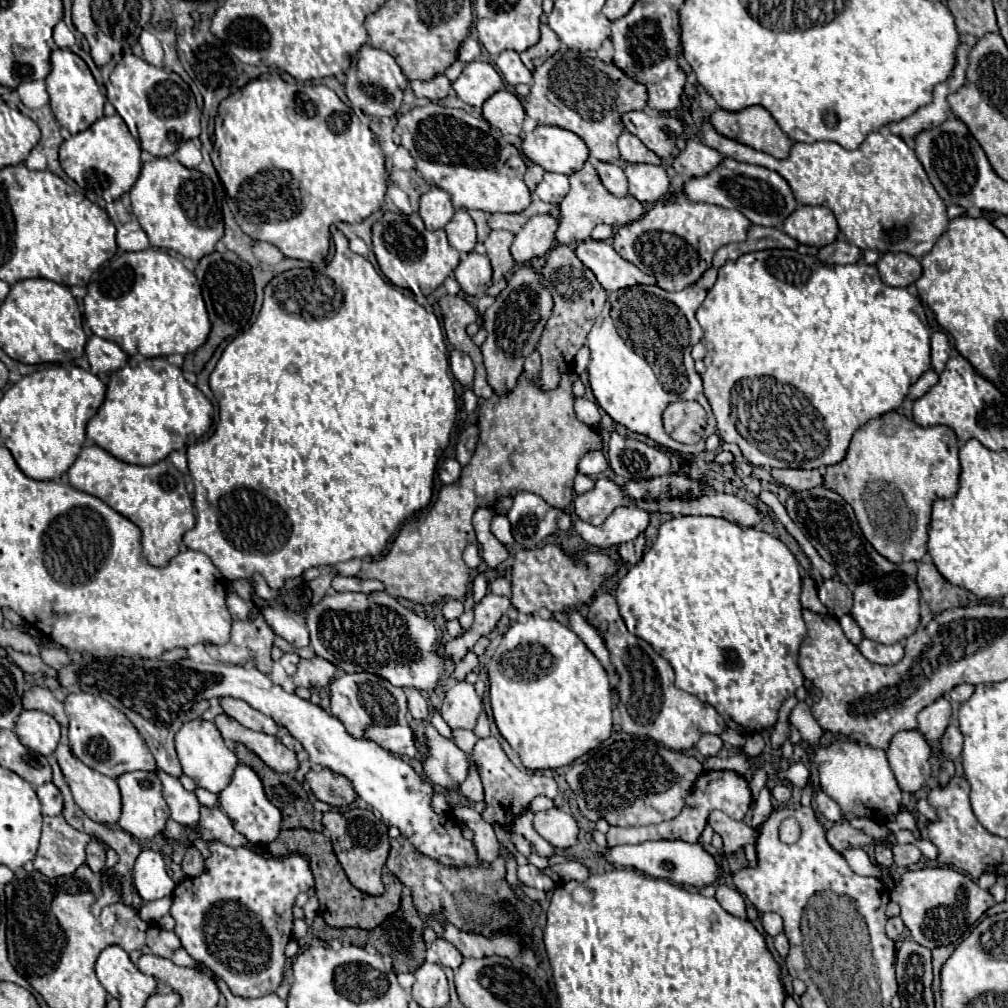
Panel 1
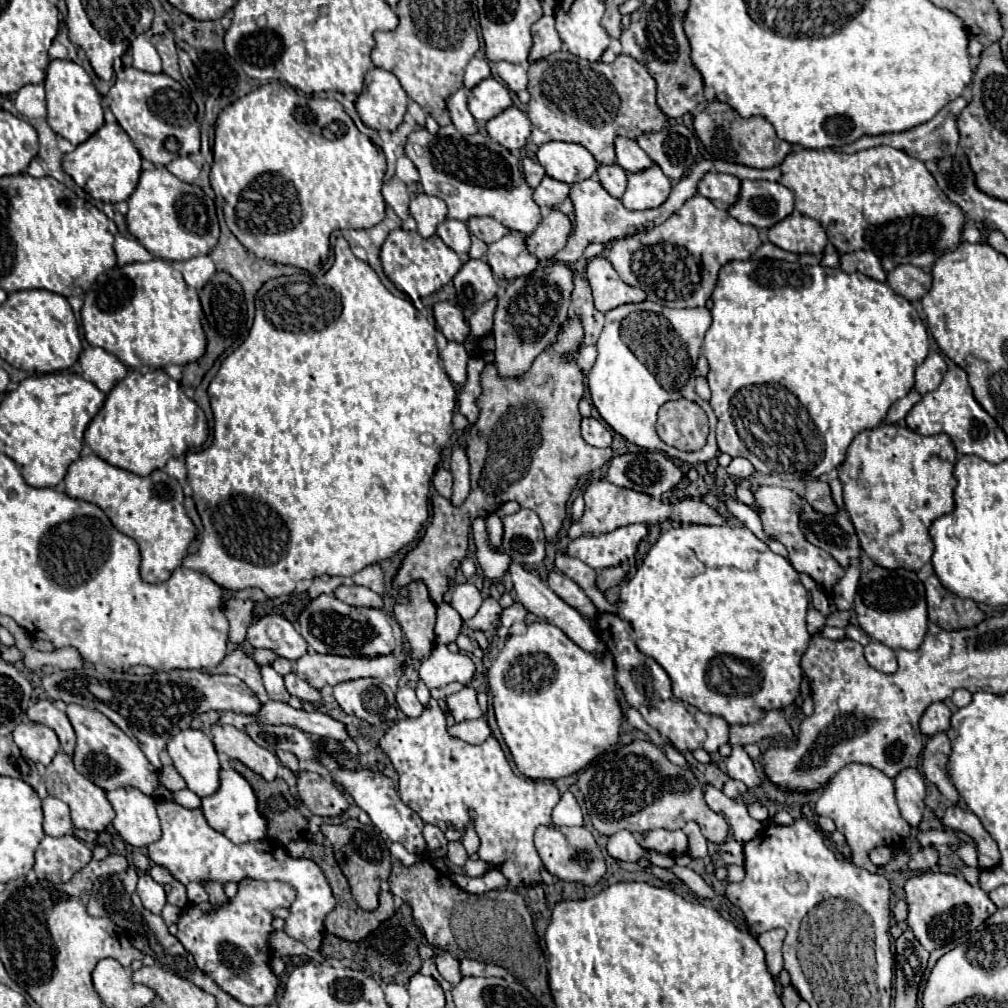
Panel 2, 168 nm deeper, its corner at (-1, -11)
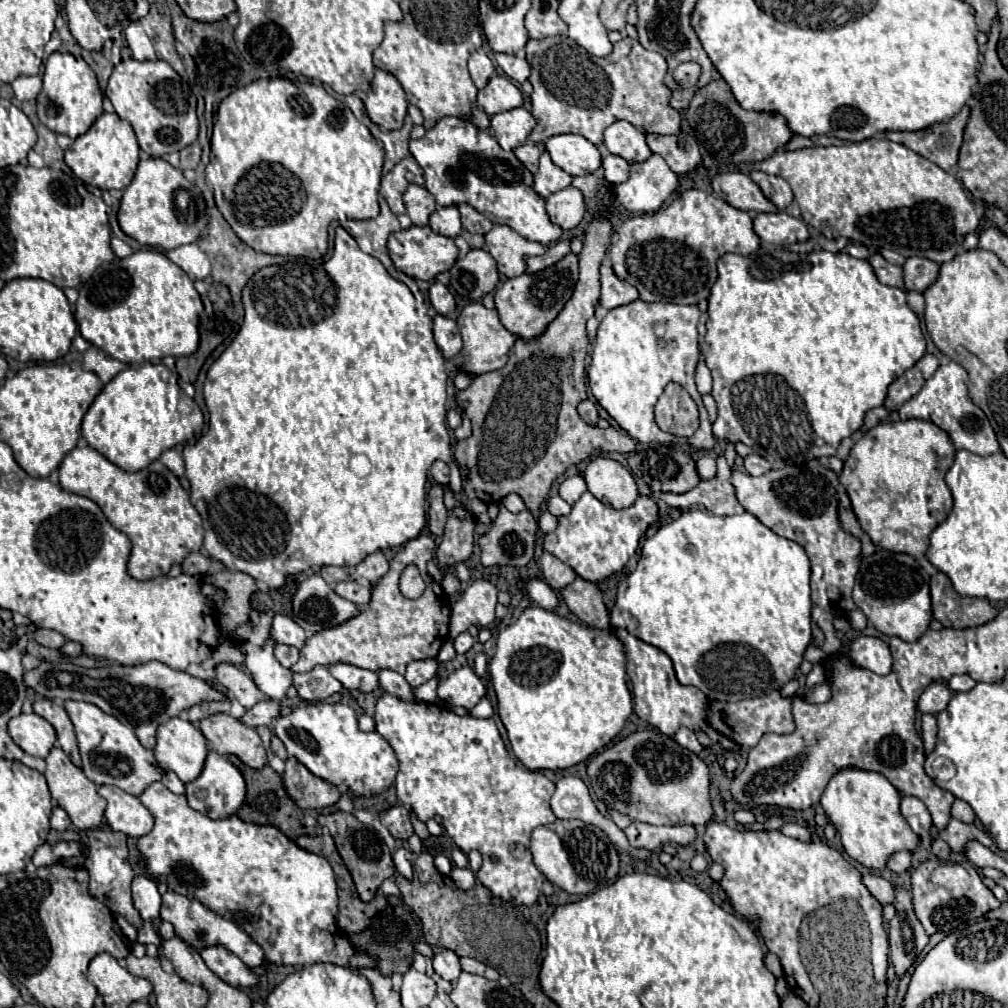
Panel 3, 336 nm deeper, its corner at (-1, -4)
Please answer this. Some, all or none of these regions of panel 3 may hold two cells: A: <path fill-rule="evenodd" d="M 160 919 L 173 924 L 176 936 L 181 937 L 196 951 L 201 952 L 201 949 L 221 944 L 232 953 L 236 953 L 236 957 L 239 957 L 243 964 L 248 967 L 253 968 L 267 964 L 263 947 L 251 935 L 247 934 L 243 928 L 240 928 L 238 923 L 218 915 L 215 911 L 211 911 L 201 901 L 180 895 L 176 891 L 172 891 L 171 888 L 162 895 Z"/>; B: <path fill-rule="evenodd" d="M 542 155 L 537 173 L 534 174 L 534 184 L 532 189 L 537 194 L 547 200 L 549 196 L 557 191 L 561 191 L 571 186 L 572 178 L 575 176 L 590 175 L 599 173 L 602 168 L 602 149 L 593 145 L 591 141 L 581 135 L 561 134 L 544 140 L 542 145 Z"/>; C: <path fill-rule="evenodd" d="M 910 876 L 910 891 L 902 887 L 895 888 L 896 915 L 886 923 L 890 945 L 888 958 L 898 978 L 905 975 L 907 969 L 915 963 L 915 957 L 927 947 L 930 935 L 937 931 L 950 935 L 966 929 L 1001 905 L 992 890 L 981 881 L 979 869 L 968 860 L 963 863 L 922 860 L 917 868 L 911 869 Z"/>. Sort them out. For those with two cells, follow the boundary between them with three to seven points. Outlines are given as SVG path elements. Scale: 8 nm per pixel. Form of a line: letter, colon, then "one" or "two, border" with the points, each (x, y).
A: one
B: two, border (543, 150), (546, 151), (555, 164), (572, 177)
C: two, border (910, 891), (913, 912), (928, 936)

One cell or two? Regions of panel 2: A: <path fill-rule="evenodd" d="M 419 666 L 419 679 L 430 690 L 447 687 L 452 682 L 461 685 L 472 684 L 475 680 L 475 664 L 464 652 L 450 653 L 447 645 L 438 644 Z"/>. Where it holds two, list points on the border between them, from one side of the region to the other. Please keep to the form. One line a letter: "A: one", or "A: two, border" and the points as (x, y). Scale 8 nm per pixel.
A: one

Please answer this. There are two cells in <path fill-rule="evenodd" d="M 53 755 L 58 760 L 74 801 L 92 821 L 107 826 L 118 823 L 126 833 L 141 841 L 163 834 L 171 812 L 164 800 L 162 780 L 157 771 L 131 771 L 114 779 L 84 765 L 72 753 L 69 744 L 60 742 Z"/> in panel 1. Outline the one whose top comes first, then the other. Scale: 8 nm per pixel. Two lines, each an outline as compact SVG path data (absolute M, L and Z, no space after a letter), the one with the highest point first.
M60 742L58 747L54 750L56 760L58 760L60 770L64 775L66 784L70 787L73 799L78 804L78 807L86 813L92 821L96 823L103 823L107 826L117 823L122 813L122 798L120 788L118 787L117 779L106 777L102 773L87 767L72 753L69 744Z
M131 771L117 777L122 798L122 813L117 823L126 833L137 840L154 839L164 832L168 819L171 819L170 809L164 800L162 780L157 771Z

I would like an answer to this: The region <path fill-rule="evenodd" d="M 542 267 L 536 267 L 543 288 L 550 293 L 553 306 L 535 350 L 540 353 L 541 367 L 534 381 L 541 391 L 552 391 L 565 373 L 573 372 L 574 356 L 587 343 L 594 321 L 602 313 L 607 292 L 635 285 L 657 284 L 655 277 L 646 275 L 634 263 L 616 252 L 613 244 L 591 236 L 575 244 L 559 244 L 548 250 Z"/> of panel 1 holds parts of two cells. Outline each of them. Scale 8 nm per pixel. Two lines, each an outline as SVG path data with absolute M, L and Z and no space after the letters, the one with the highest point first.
M591 236L574 244L576 257L594 273L607 292L618 291L635 285L657 284L655 277L646 275L634 263L616 252L613 244Z
M559 244L548 250L542 267L536 267L541 276L543 288L550 293L553 306L535 350L540 353L541 367L534 381L541 391L552 391L565 373L573 372L574 356L587 343L587 336L594 321L602 313L606 304L607 291L598 282L594 273L576 257L573 244Z

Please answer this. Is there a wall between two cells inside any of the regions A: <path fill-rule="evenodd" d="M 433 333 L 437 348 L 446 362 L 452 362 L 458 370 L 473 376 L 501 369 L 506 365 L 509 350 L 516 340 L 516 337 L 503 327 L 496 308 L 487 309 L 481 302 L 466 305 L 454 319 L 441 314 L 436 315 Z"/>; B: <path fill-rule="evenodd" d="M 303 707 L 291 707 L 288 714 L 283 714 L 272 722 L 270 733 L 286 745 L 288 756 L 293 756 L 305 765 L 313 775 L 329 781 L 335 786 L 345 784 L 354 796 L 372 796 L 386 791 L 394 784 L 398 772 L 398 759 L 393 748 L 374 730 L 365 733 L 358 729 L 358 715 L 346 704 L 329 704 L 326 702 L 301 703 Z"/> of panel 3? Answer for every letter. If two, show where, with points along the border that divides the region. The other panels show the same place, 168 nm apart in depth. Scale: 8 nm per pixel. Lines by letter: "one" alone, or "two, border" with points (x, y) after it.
A: two, border (455, 317), (461, 347), (452, 361)
B: one

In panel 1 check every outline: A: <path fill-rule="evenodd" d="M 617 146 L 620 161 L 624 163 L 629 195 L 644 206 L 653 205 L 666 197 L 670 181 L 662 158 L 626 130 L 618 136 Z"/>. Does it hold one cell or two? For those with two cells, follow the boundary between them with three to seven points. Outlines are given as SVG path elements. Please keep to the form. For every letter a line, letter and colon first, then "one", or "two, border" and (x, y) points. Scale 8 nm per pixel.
A: two, border (624, 163), (646, 162), (663, 166)

